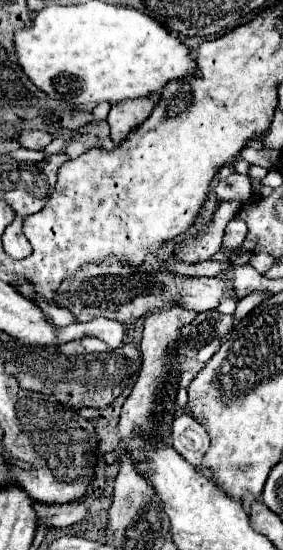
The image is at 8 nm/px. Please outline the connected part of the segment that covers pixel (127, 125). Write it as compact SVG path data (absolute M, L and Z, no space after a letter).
M150 96L146 98L126 98L126 102L112 104L108 114L108 124L112 132L114 146L120 144L130 130L134 130L138 124L142 124L154 108L154 102Z

